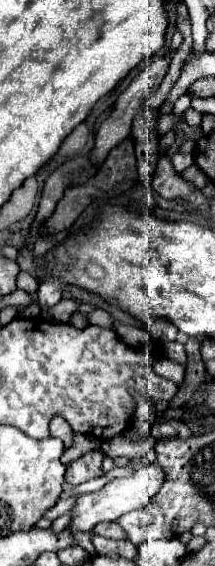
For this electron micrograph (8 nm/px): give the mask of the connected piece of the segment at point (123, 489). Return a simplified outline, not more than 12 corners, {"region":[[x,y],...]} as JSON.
{"region":[[133,459],[135,473],[81,493],[67,529],[143,509],[163,481],[159,465]]}

